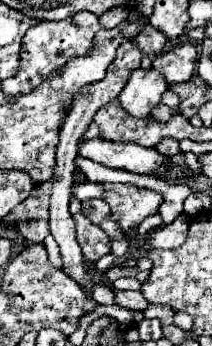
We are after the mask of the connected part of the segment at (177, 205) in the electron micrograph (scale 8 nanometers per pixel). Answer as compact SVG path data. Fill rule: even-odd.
M133 174L131 184L145 186L145 188L155 190L163 196L163 204L159 206L159 214L161 214L165 224L173 222L183 212L185 198L189 194L193 194L193 190L187 184L173 184L173 182L167 182L163 178L155 178L155 176L137 176L137 174Z

